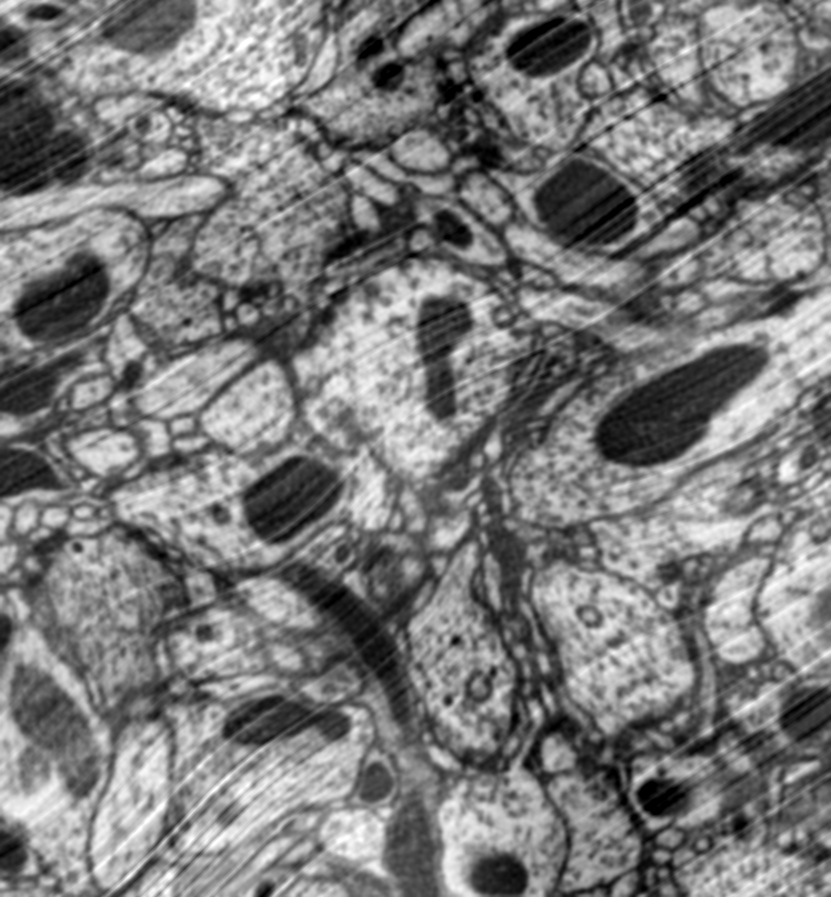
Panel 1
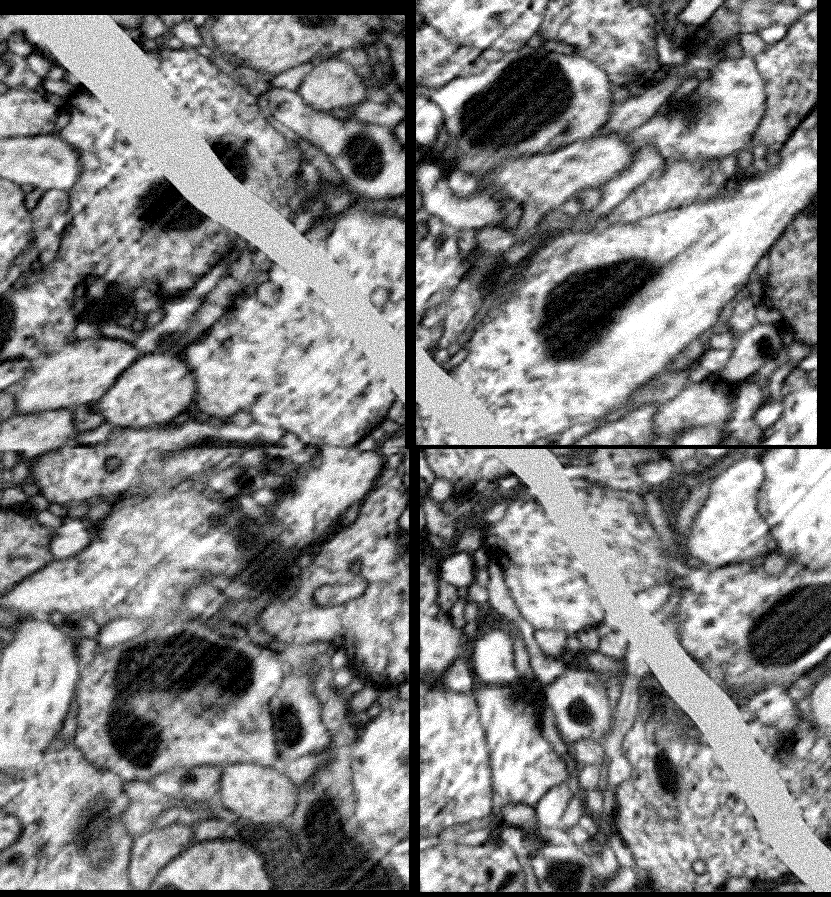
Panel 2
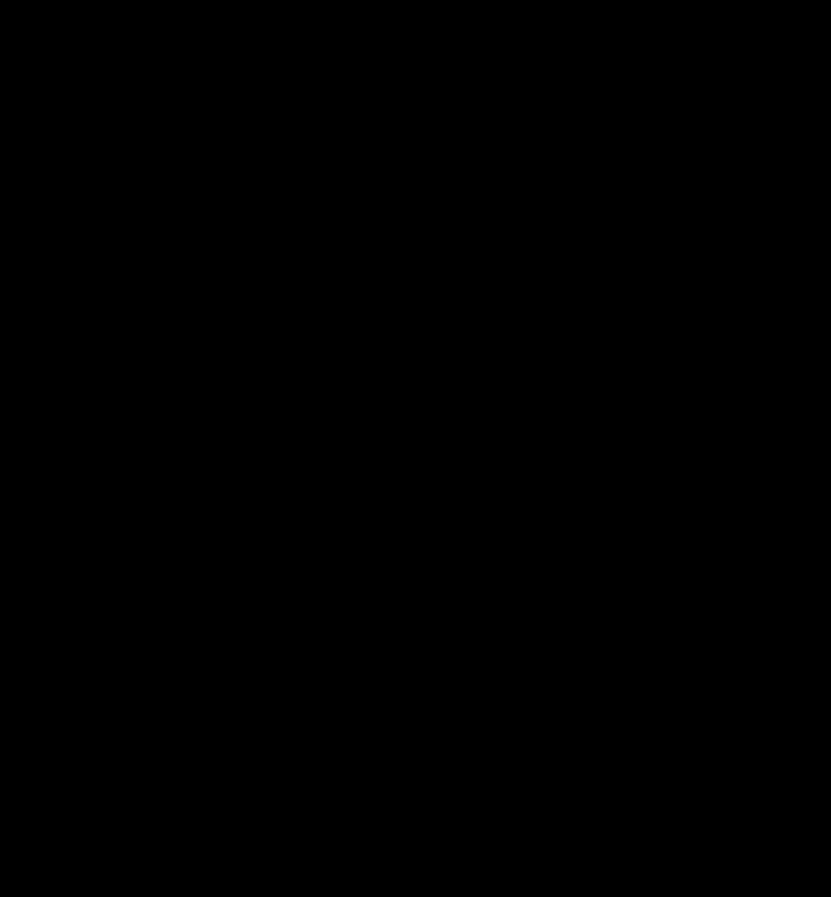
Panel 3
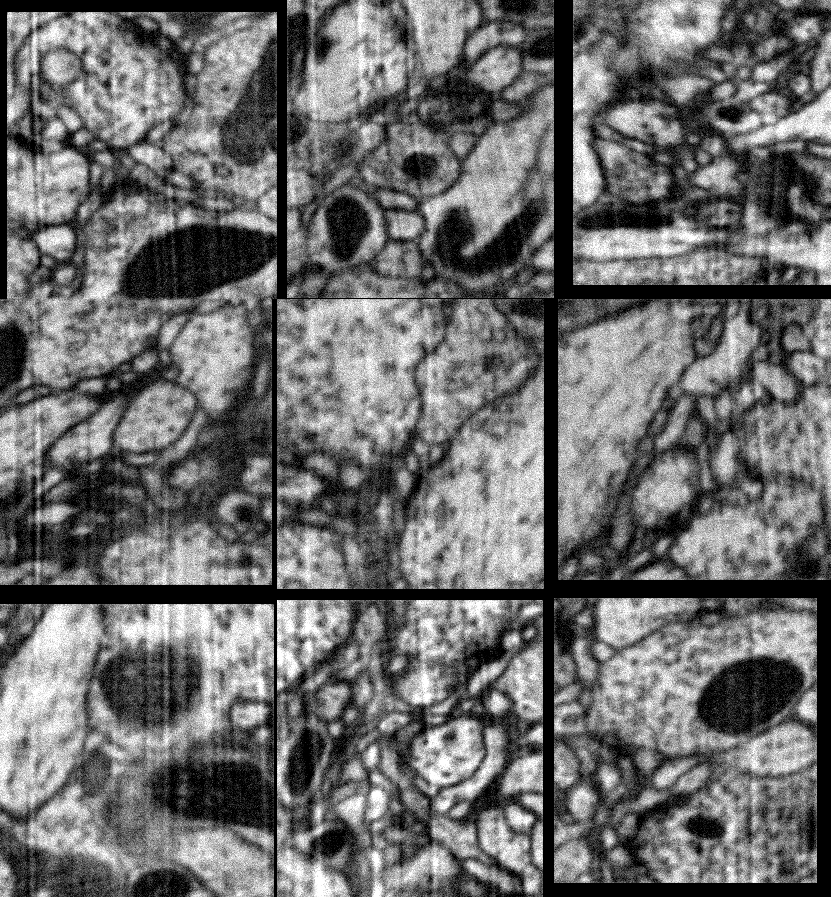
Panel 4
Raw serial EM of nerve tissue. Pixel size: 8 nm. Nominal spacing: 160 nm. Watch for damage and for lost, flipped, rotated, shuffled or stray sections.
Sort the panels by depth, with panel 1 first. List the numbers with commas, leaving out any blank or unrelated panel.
1, 2, 4

